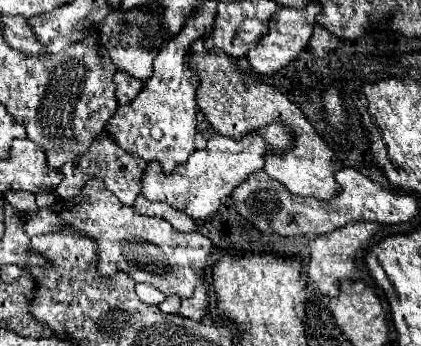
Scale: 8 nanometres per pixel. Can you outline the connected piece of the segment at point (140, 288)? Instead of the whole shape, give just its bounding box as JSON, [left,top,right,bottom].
[135,283,165,305]

